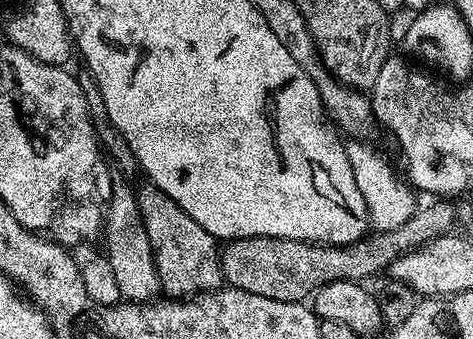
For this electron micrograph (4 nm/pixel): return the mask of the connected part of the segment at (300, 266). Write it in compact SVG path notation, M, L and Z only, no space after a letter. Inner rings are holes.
M438 197L414 211L400 229L367 234L365 239L346 247L331 247L325 243L305 243L292 238L254 237L229 240L219 254L223 280L232 287L244 289L260 297L300 303L309 300L315 291L332 281L366 281L369 275L389 268L394 259L406 251L433 239L451 234L456 227L456 207L453 202Z

